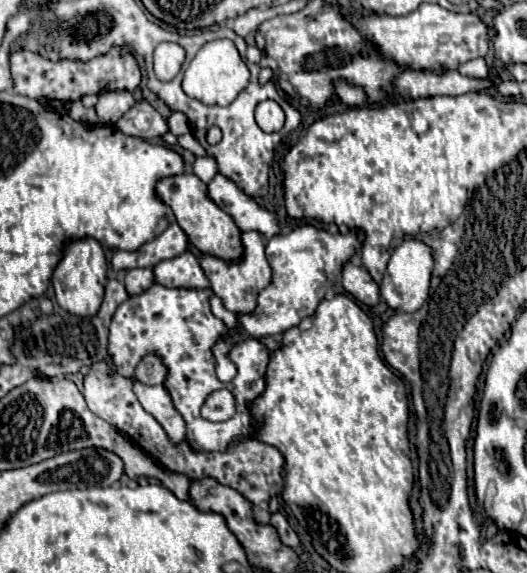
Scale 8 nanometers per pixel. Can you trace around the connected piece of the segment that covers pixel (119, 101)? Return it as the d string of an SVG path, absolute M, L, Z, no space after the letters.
M106 92L98 98L96 112L98 122L96 124L114 124L118 118L136 104L136 98L130 92Z

